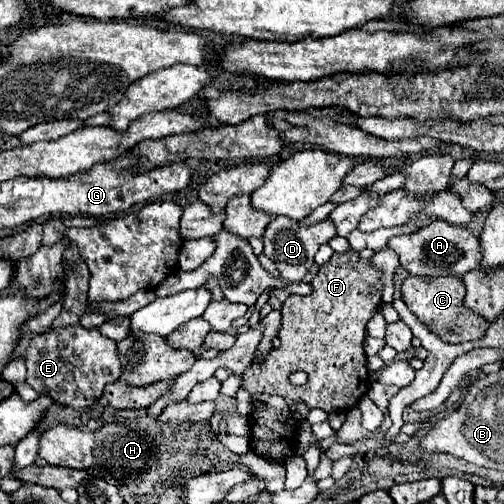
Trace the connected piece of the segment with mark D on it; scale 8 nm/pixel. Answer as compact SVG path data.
M277 216L265 230L263 234L263 242L265 242L265 256L269 256L281 278L287 280L287 282L301 282L305 278L305 274L311 270L313 266L313 258L319 250L319 246L323 244L329 244L329 240L335 238L335 228L329 220L323 220L315 226L299 226L295 224L295 220L289 220L285 216Z

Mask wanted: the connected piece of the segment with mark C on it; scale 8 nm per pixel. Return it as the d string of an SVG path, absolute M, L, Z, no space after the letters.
M409 276L403 282L401 290L403 290L403 302L417 316L417 320L421 324L425 324L435 336L439 336L441 340L445 340L449 344L461 344L467 340L477 340L489 328L489 324L485 324L485 320L481 320L481 316L469 312L463 306L465 286L463 286L461 278L453 278L453 276L447 276L447 278Z

